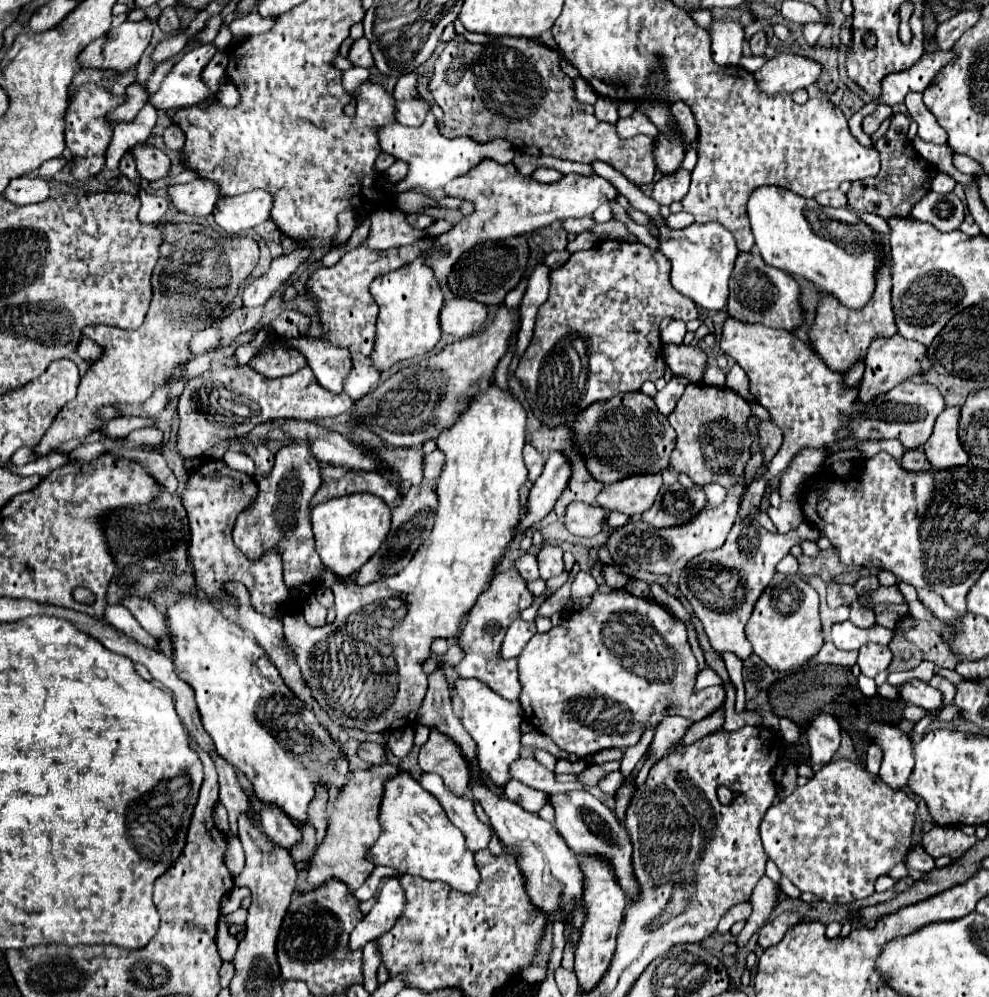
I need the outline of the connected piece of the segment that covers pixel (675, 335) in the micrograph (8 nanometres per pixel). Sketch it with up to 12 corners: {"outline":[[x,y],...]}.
{"outline":[[673,320],[661,332],[665,344],[683,344],[685,324]]}

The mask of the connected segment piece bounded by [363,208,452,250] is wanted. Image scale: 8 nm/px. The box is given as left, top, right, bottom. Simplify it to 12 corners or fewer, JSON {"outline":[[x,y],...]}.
{"outline":[[377,208],[363,246],[407,246],[452,228],[438,220],[417,230],[397,208]]}

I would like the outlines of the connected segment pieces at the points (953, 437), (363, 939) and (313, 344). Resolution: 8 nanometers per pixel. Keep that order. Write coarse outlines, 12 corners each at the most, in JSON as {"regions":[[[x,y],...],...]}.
{"regions":[[[959,406],[935,420],[923,450],[935,470],[967,464]],[[387,878],[375,906],[351,932],[349,948],[363,948],[403,914],[403,888]],[[305,336],[285,344],[305,356],[323,388],[343,392],[349,350]]]}

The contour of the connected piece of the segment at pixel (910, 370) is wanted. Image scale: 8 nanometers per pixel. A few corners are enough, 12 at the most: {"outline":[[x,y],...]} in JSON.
{"outline":[[899,334],[873,340],[859,400],[921,372],[927,348]]}

